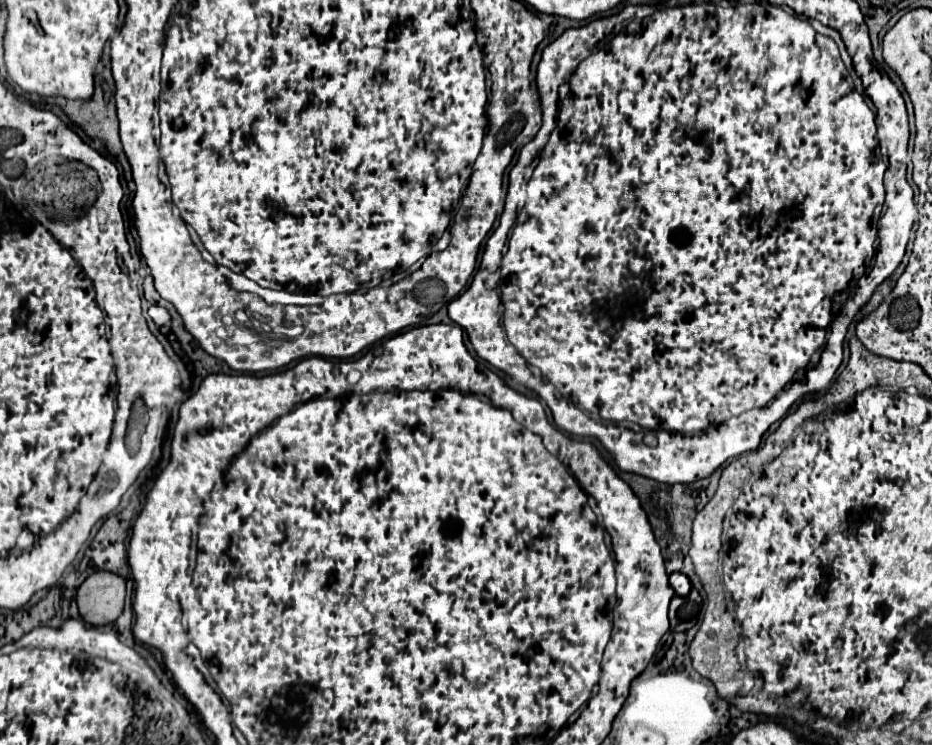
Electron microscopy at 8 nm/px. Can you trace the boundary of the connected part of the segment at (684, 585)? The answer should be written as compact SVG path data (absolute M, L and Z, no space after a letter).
M672 573L670 587L676 591L676 595L682 595L682 597L686 597L686 593L690 593L690 581L684 573Z

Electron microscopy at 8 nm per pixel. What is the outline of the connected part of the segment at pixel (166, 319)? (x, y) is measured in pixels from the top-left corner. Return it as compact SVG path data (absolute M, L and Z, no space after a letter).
M154 305L154 307L150 307L148 315L154 319L154 323L156 323L158 327L160 327L160 325L166 325L166 323L170 323L170 313L168 313L164 307L160 307L160 305Z

